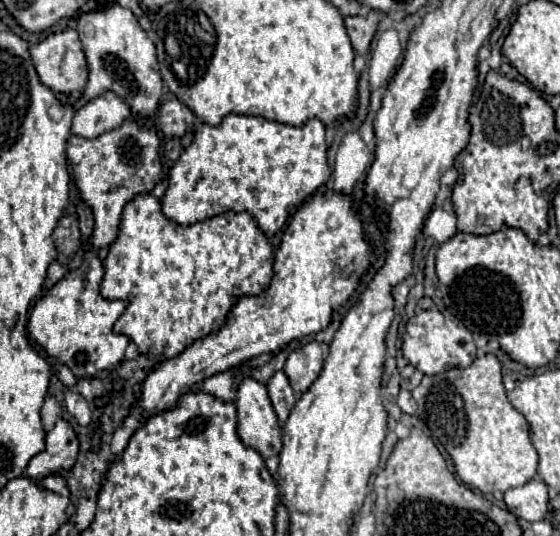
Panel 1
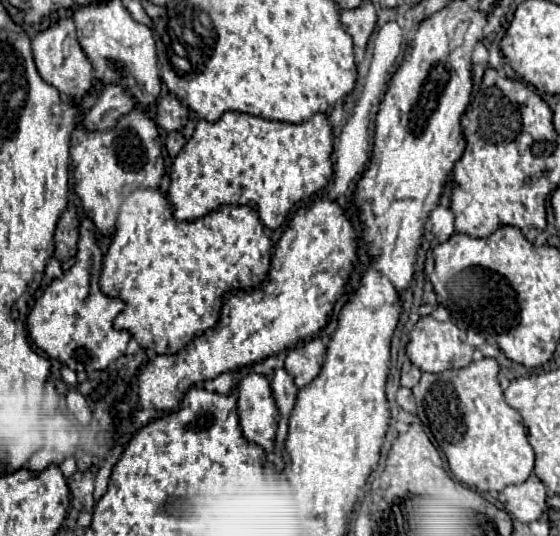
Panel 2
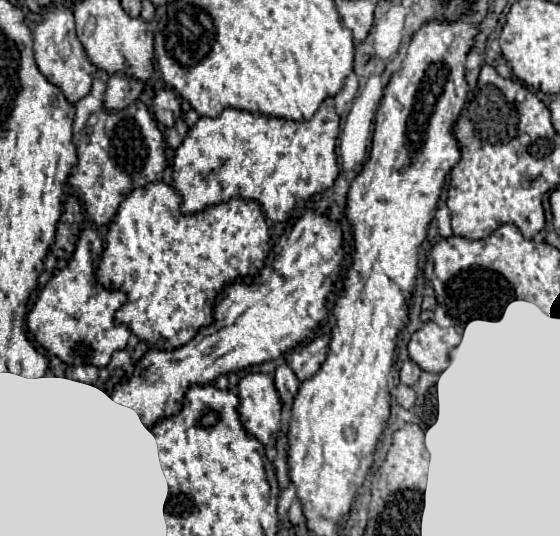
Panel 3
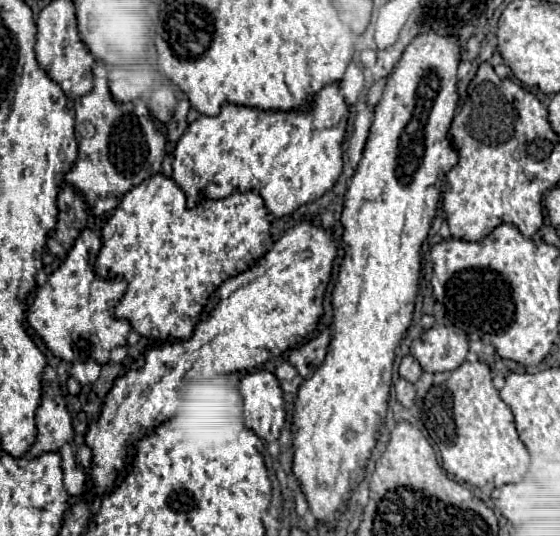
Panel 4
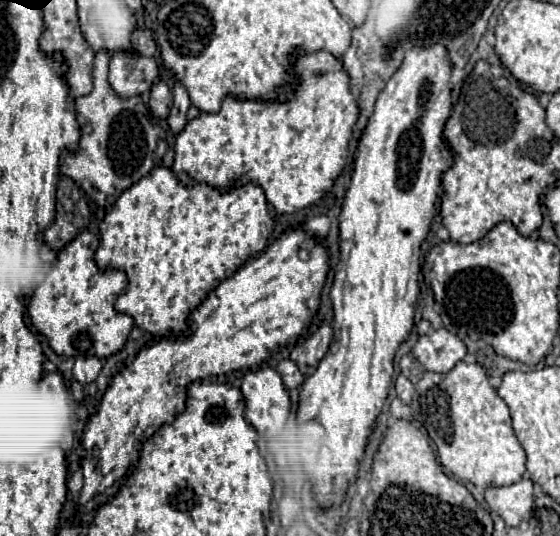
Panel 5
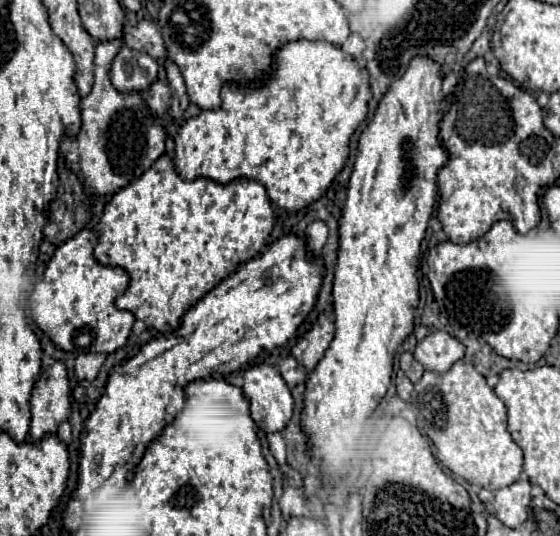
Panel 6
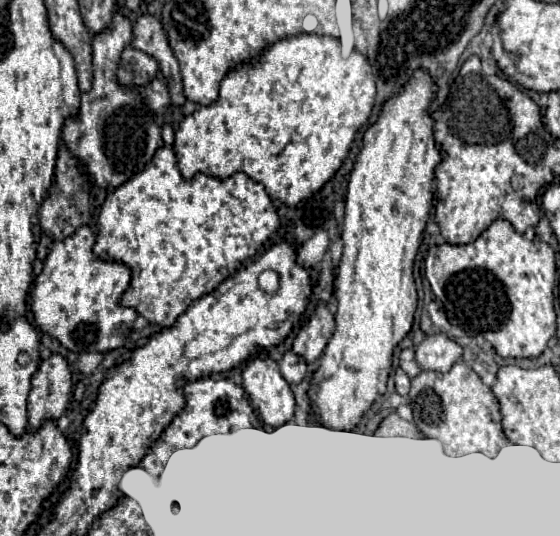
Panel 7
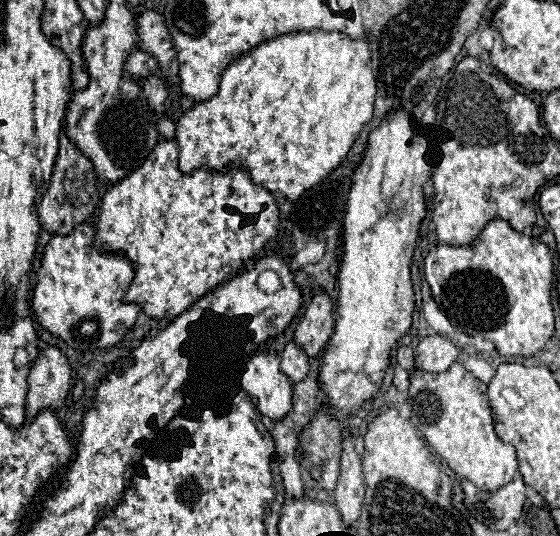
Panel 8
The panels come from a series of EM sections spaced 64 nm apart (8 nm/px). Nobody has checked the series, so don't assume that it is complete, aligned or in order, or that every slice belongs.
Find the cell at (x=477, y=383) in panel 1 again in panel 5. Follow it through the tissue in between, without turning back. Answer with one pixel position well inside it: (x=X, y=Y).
(x=470, y=422)

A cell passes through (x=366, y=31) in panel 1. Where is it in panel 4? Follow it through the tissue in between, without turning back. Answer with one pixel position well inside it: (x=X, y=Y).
(x=353, y=10)

